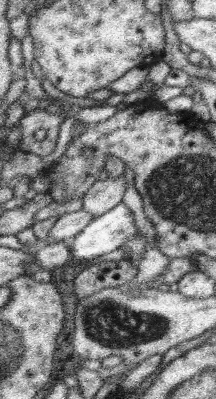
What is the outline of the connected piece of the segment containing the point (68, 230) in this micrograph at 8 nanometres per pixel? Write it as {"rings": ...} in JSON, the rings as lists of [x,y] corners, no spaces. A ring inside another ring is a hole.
{"rings":[[[82,209],[62,214],[50,228],[45,243],[64,243],[70,246],[78,233],[93,220],[93,215]]]}

